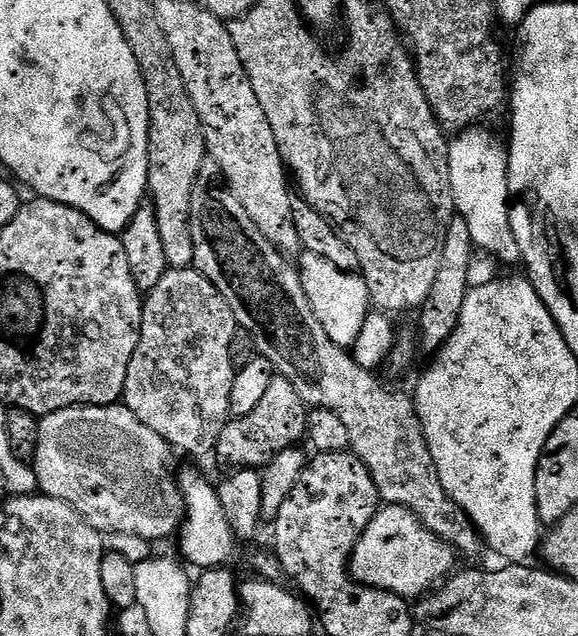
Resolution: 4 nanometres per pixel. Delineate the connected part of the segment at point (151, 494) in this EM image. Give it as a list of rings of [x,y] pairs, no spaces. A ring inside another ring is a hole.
[[[125,405],[60,409],[51,415],[41,416],[38,428],[40,429],[40,445],[36,449],[36,457],[32,466],[38,478],[38,491],[41,494],[72,505],[72,509],[80,512],[97,531],[105,534],[126,533],[134,537],[156,541],[156,539],[168,538],[173,531],[175,534],[181,528],[184,518],[184,508],[182,506],[182,491],[178,488],[176,478],[176,466],[174,467],[175,452],[172,450],[170,444],[164,441],[164,437],[160,437],[160,433],[155,433],[154,430],[148,429],[148,425],[144,425],[144,421],[140,421],[140,417],[136,417],[136,413],[132,413]]]

